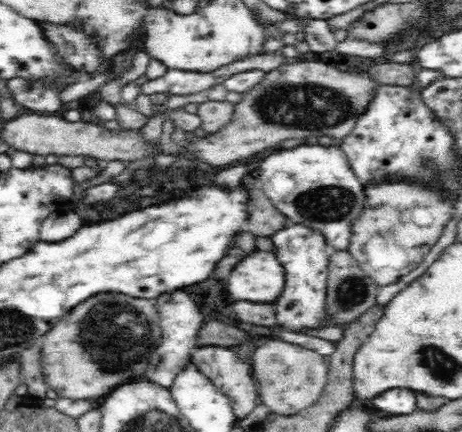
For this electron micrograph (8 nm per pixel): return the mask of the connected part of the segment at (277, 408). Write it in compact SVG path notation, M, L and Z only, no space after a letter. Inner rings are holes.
M268 341L254 351L254 377L258 377L258 393L272 414L291 416L302 412L320 397L328 369L322 355L304 349L300 345L288 345L284 341Z

